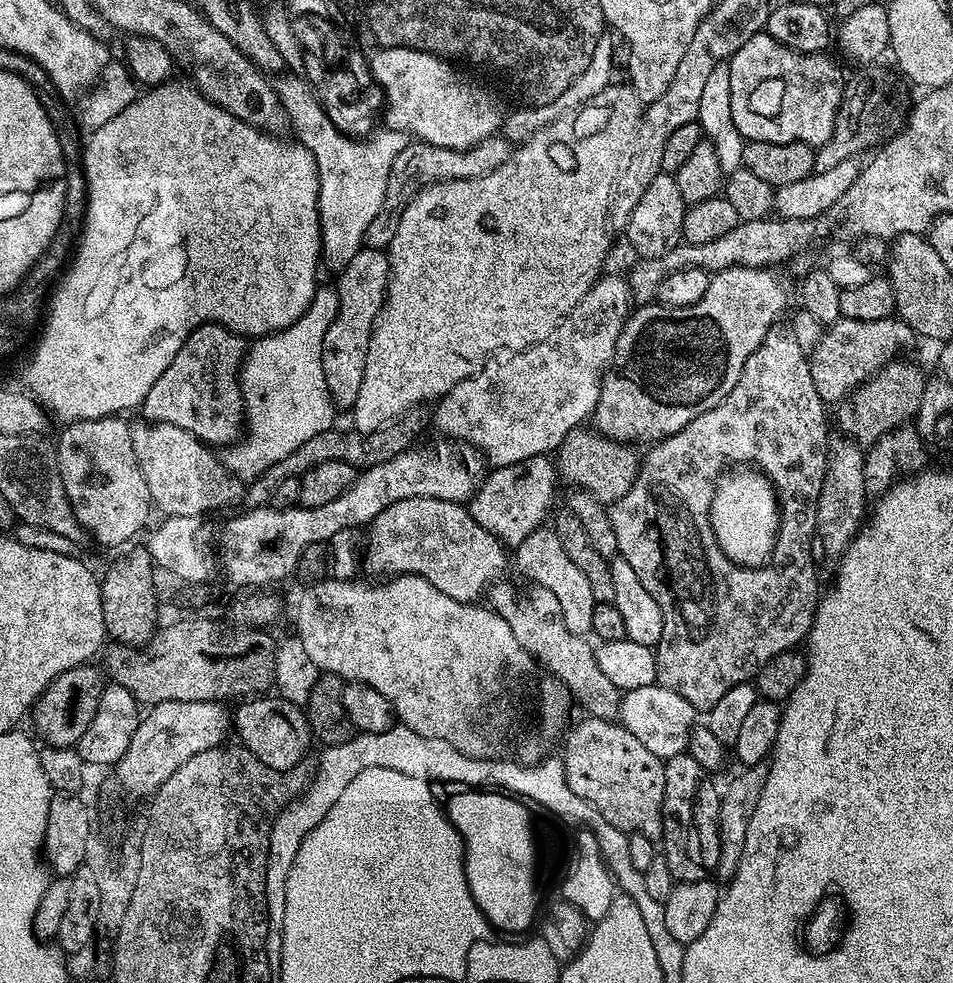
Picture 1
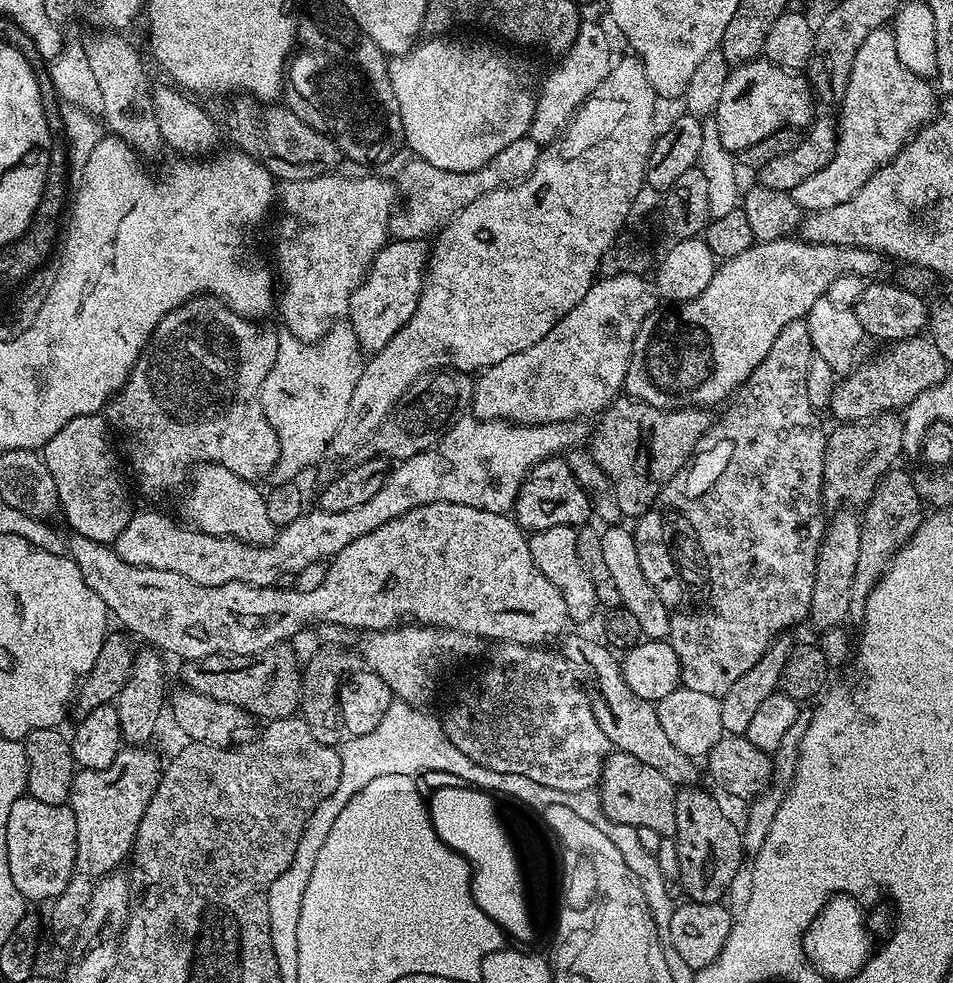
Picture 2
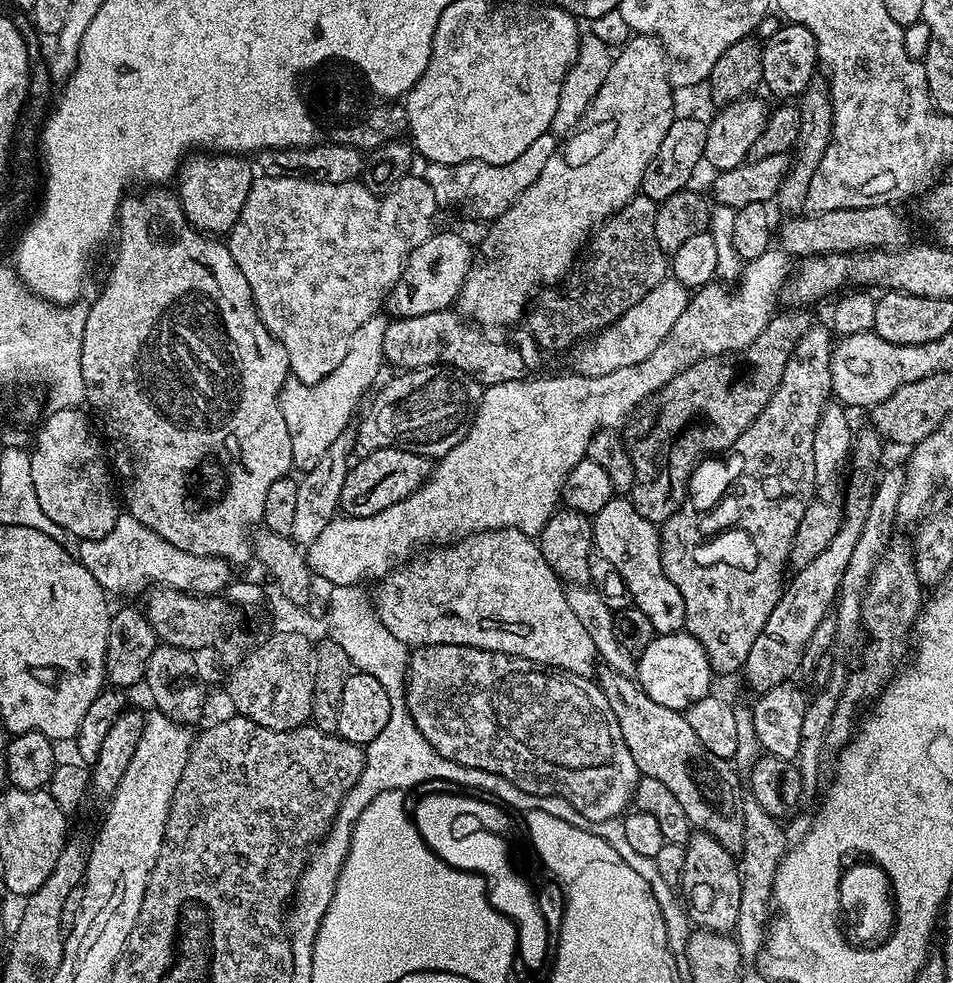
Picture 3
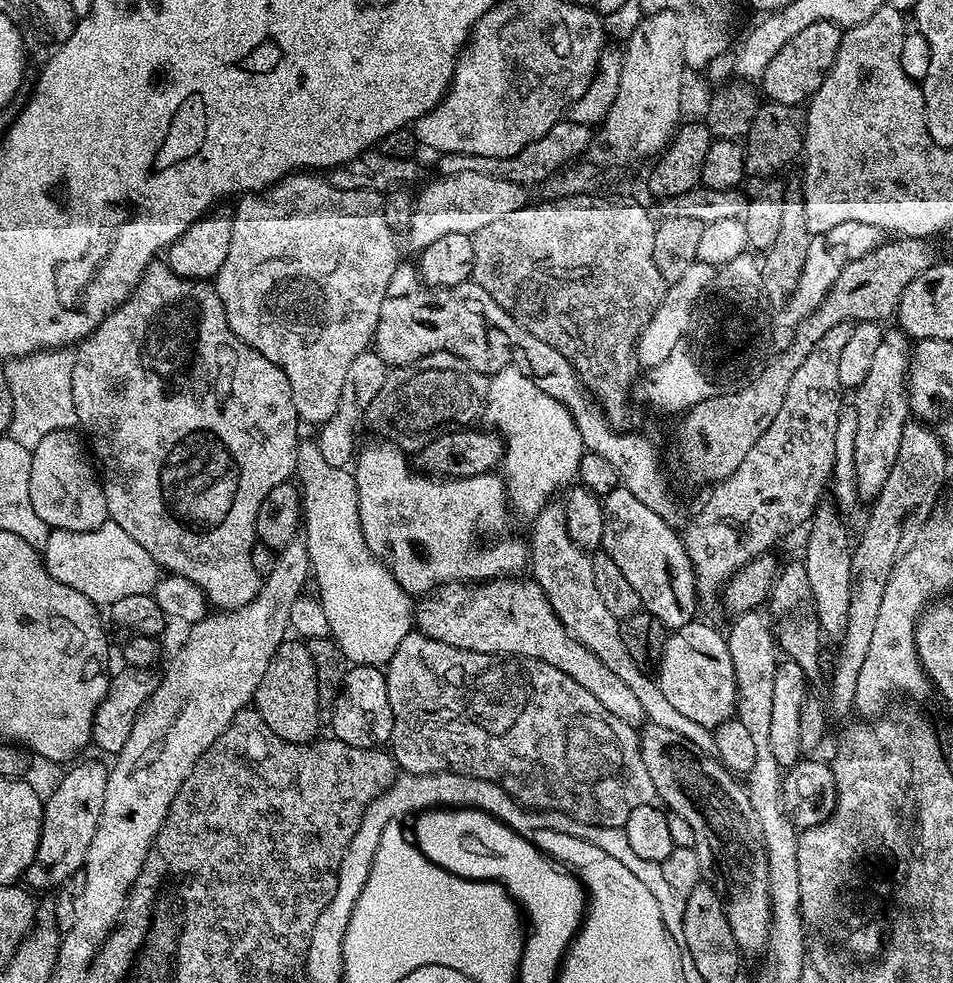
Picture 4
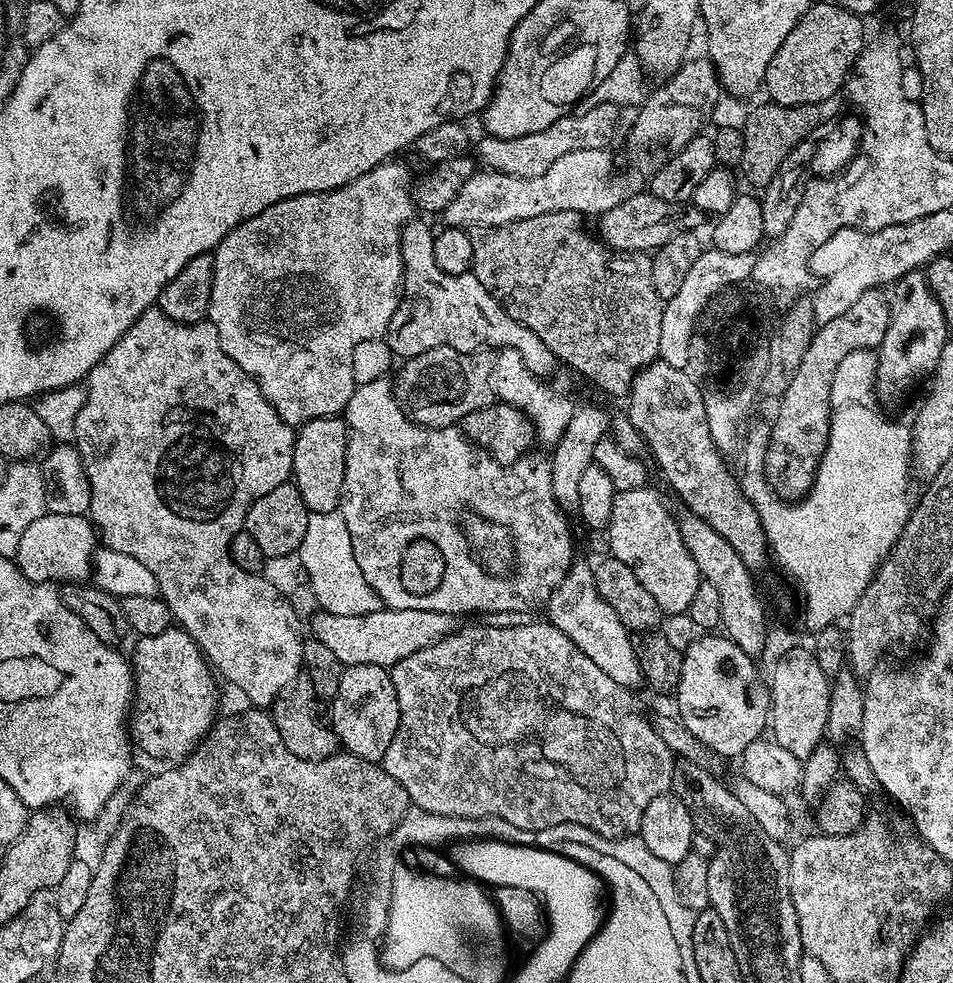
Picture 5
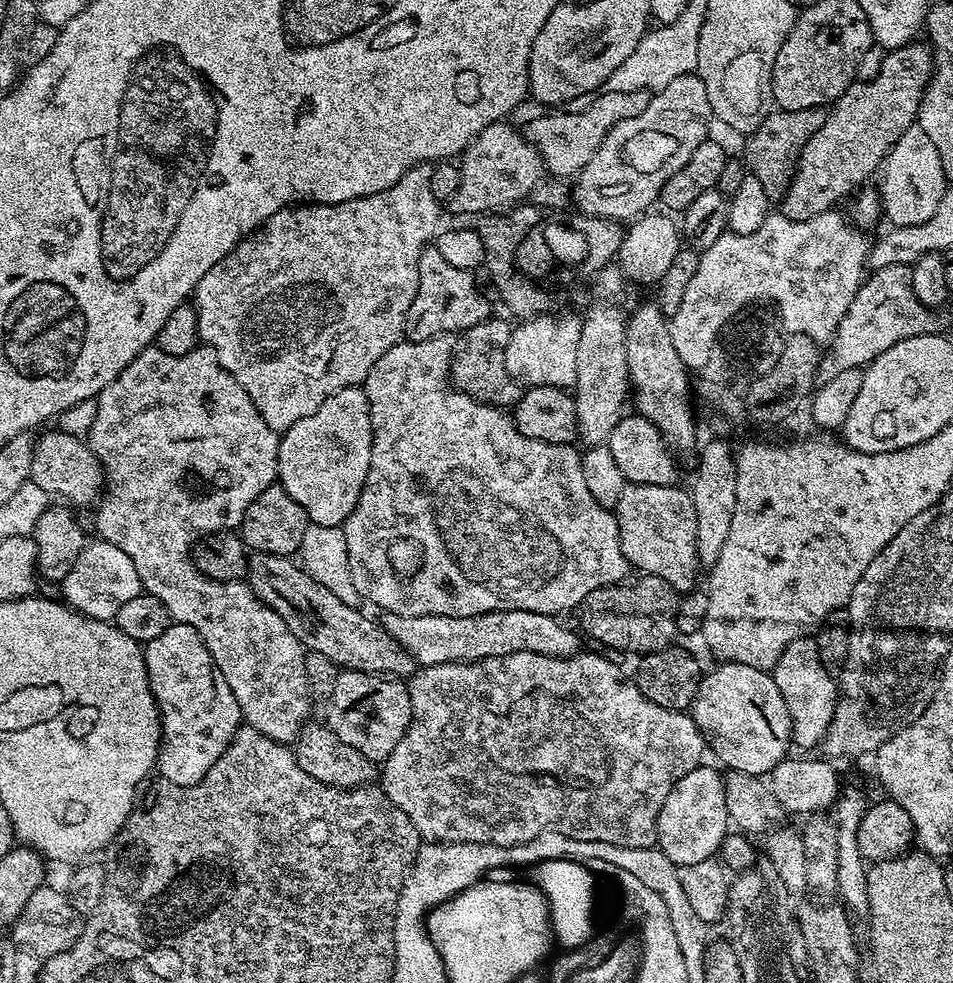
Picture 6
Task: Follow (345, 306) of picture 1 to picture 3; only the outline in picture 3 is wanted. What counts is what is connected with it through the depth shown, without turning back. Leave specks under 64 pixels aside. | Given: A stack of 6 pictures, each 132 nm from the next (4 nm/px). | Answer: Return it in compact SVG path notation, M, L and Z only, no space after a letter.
M433 231L432 236L426 238L426 242L422 242L422 246L418 246L408 255L408 261L404 264L404 272L386 293L386 308L393 312L391 314L393 317L414 318L431 312L442 312L451 309L457 303L462 286L468 277L468 271L474 263L474 248L473 245L471 248L458 233L440 231Z

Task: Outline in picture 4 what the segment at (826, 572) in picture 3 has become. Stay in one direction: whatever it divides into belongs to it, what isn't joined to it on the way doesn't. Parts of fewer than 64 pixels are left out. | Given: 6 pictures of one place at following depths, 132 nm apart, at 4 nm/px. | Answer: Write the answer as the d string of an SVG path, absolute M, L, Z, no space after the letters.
M899 330L885 331L882 346L874 354L870 374L855 389L854 407L857 410L857 434L854 437L854 470L856 490L861 497L875 498L882 490L890 470L894 470L894 458L898 458L898 446L902 442L902 430L910 422L908 399L908 366L913 345L906 333Z

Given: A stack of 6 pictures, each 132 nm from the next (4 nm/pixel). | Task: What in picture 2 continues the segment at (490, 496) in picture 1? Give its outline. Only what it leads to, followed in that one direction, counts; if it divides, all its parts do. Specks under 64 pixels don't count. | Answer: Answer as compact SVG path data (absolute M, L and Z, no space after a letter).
M549 456L528 471L516 495L514 519L525 533L550 530L550 526L584 526L593 519L592 501L578 486L578 478L570 474L570 466L560 456Z

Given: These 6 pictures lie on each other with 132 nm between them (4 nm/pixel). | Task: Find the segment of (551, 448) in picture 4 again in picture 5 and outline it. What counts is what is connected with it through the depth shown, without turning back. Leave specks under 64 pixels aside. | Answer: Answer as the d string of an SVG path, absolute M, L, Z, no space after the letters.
M501 348L495 353L492 362L492 388L496 392L496 400L522 410L536 427L536 439L542 445L555 446L562 438L564 431L570 426L570 418L574 411L571 404L560 392L555 392L541 377L535 376L522 354L513 348Z

